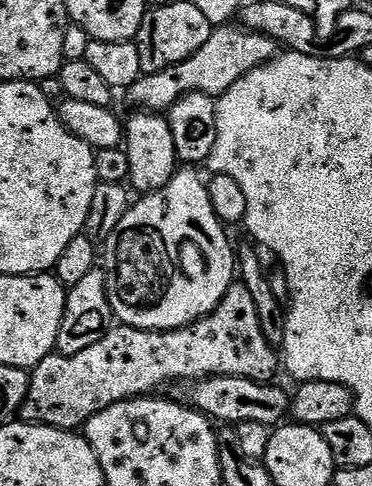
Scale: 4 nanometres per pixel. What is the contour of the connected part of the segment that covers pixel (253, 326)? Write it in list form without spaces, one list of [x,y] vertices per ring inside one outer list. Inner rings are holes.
[[[233,283],[208,317],[185,329],[135,329],[117,324],[94,347],[67,357],[53,353],[31,370],[28,393],[20,406],[19,420],[55,429],[79,430],[98,411],[119,401],[146,397],[163,385],[206,377],[250,377],[271,382],[278,369],[278,353],[262,335],[258,307],[243,283]]]

